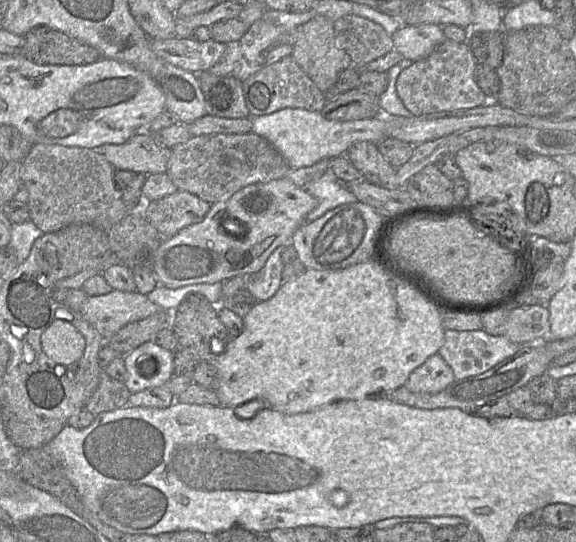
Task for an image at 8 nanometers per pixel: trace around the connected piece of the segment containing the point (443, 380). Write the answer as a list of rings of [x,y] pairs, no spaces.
[[[437,353],[416,368],[404,384],[414,393],[438,393],[455,381],[454,372]]]

